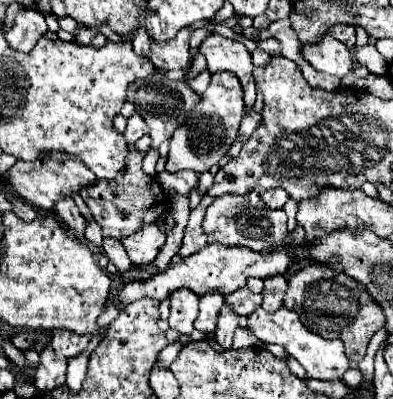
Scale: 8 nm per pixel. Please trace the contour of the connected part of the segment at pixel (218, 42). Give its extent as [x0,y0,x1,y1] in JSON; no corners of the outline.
[198,34,256,108]

